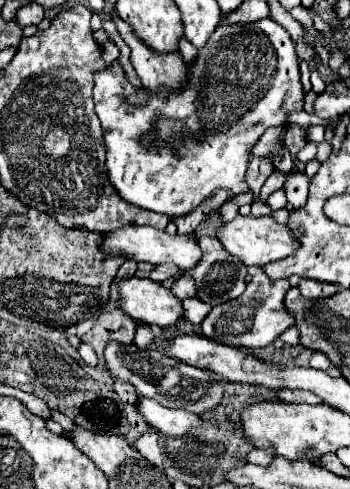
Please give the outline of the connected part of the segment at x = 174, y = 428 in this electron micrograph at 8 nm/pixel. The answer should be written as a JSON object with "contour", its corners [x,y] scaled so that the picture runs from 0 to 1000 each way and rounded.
{"contour":[[[403,814],[397,847],[420,859],[431,875],[443,875],[449,883],[471,892],[494,892],[494,896],[523,892],[540,883],[540,875],[557,875],[563,867],[574,867],[574,855],[563,847],[534,843],[534,838],[471,834],[431,814]]]}

